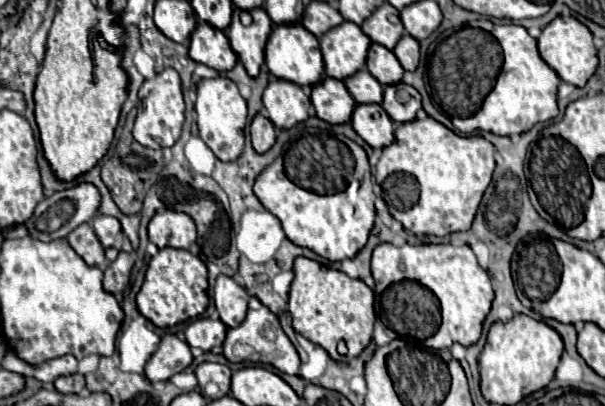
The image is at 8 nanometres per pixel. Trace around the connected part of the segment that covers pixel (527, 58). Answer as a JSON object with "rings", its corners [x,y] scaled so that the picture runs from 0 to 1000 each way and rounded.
{"rings":[[[785,49],[774,57],[775,64],[807,76],[823,96],[830,111],[833,160],[830,175],[813,214],[813,224],[800,239],[793,268],[777,288],[750,288],[747,303],[764,328],[780,323],[813,323],[820,333],[850,333],[873,323],[883,303],[906,298],[922,283],[919,259],[919,224],[926,209],[922,180],[893,140],[886,96],[873,86],[873,76],[863,62],[821,62],[810,49]]]}

